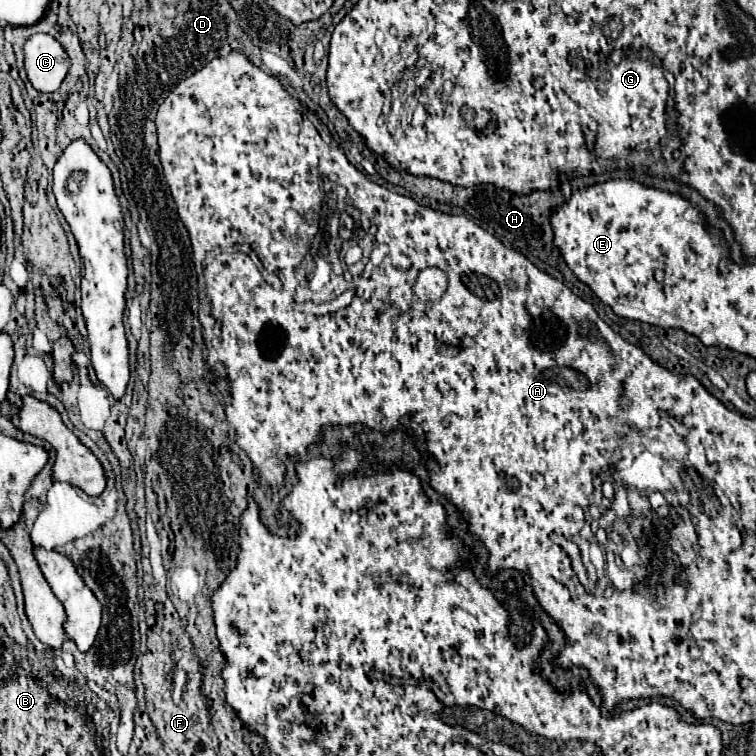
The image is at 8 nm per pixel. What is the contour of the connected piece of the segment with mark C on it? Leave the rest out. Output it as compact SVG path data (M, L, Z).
M33 34L25 46L25 74L37 92L55 92L69 70L63 46L49 34Z

